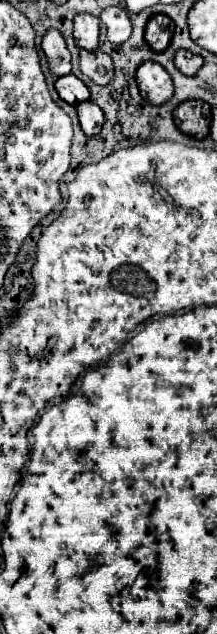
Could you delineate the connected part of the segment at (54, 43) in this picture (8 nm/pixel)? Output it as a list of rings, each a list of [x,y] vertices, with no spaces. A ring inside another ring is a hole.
[[[50,28],[50,30],[44,34],[42,50],[44,50],[46,58],[48,58],[50,70],[52,70],[56,76],[66,76],[66,74],[70,74],[70,52],[68,52],[68,48],[66,48],[64,36],[62,36],[56,28]]]

